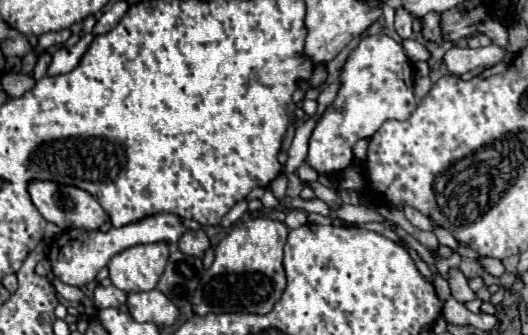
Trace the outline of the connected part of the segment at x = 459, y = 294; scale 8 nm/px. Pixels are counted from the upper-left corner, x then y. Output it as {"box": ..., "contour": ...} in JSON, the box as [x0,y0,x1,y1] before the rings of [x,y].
{"box":[447,266,477,304],"contour":[[[459,266],[455,268],[449,268],[449,278],[447,278],[449,286],[451,286],[451,294],[457,302],[465,304],[465,302],[471,302],[477,298],[477,294],[469,288],[469,280],[467,276],[463,274],[463,270]]]}

